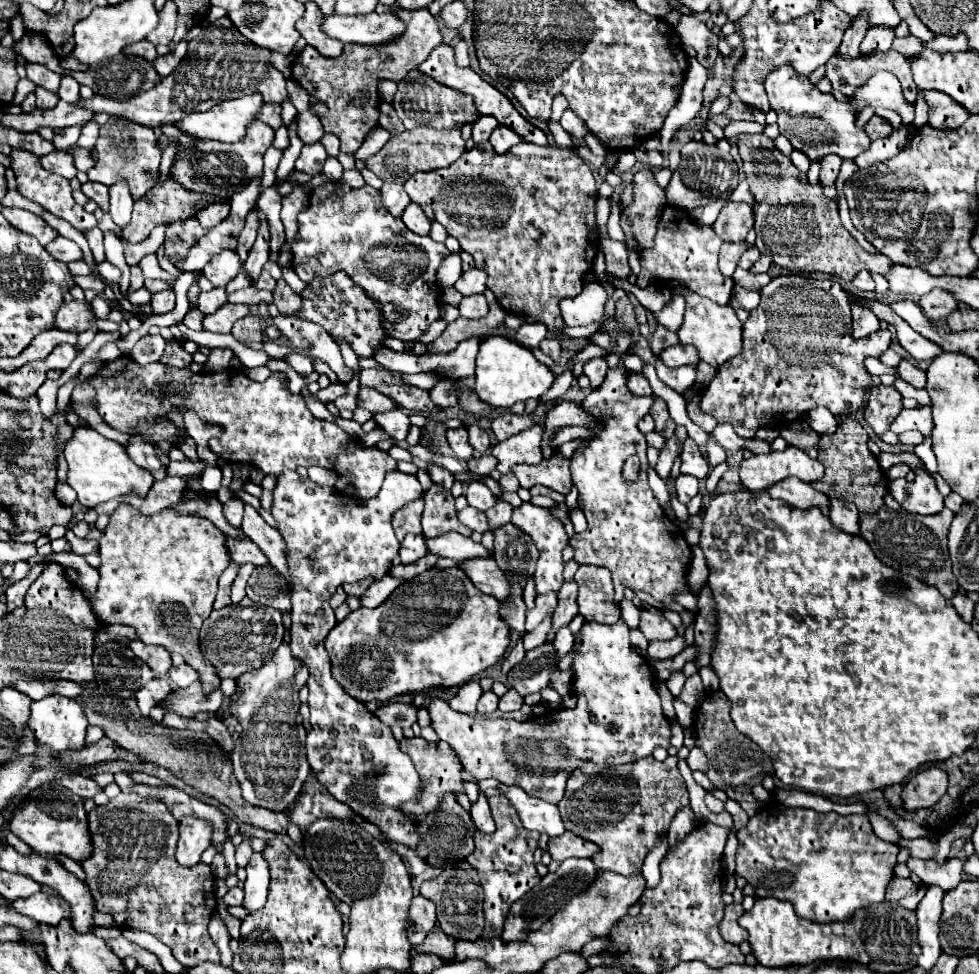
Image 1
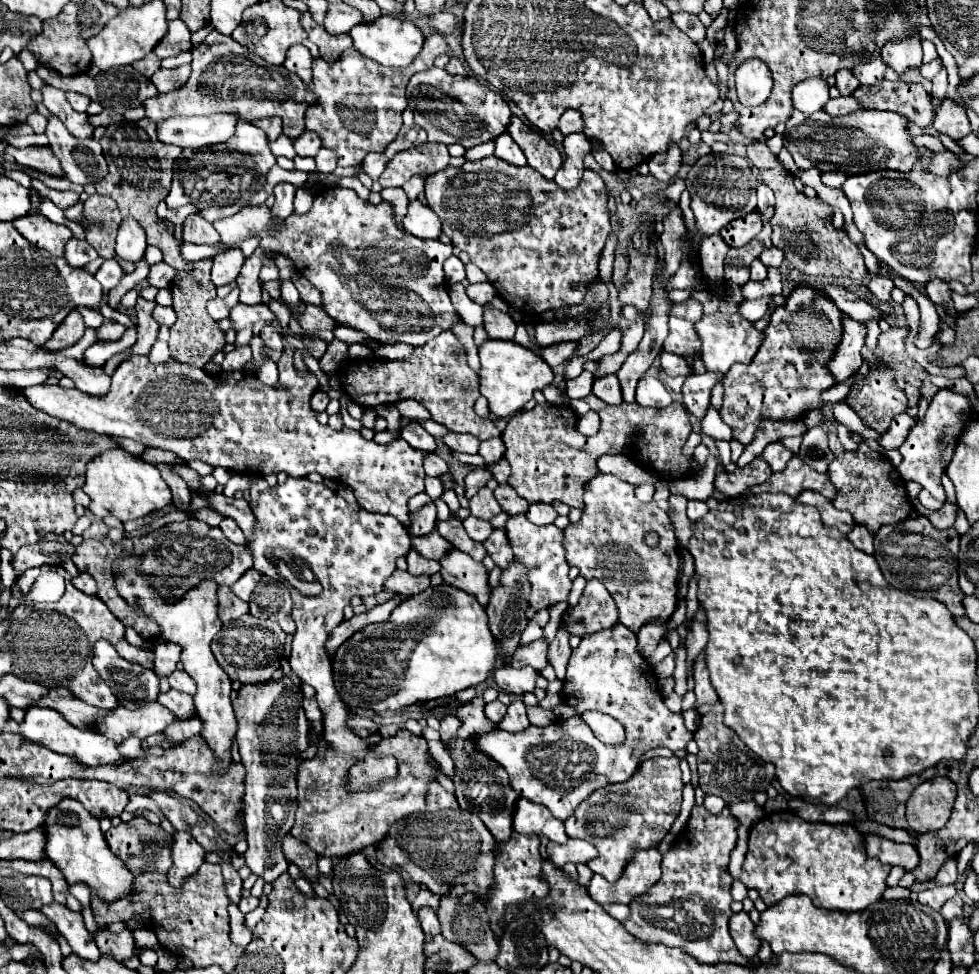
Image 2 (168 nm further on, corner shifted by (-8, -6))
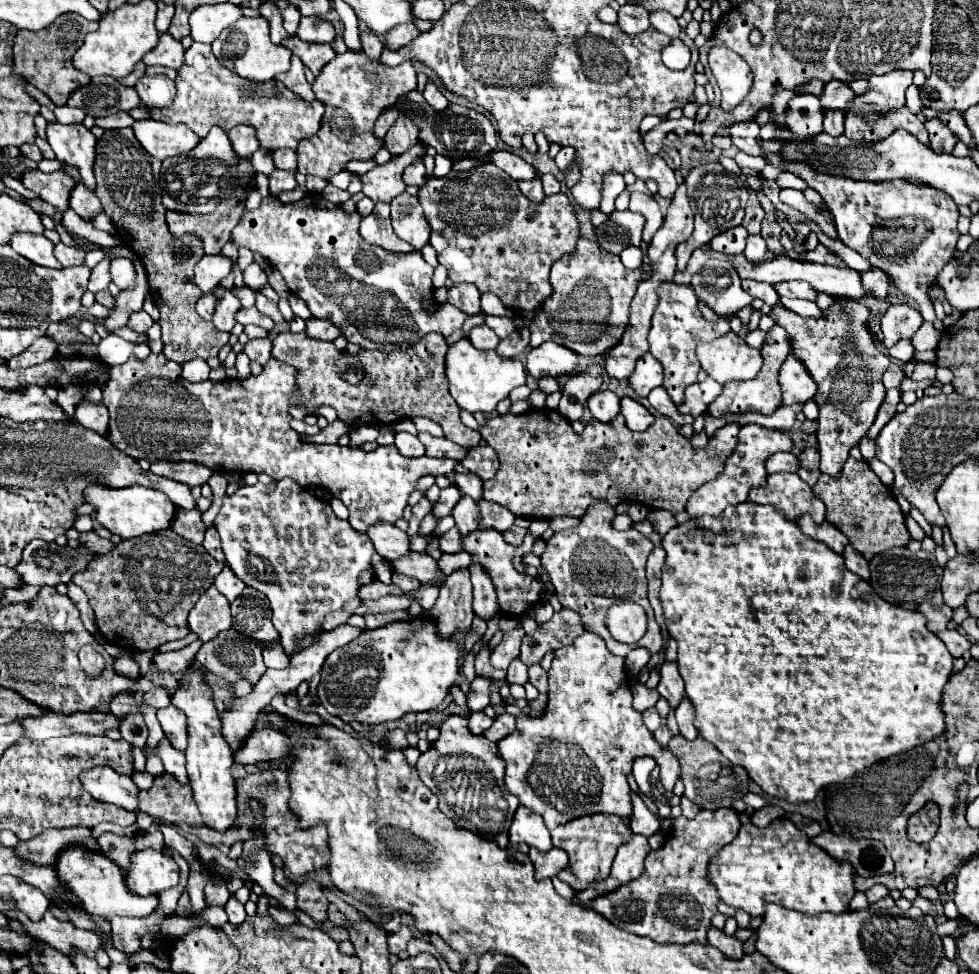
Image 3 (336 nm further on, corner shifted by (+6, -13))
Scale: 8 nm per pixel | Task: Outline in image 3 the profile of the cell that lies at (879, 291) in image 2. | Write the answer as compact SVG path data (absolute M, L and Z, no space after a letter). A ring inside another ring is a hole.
M873 269L873 271L861 273L861 283L863 283L863 289L869 291L875 299L883 301L887 297L889 277L881 269Z

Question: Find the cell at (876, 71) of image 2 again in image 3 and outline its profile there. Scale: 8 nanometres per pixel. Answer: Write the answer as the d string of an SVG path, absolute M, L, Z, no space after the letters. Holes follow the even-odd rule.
M829 81L821 95L821 107L827 109L845 109L857 95L851 91L849 83L845 81Z

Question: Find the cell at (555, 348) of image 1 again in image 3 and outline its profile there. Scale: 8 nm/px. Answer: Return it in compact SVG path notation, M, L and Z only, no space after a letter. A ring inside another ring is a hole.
M547 341L527 353L527 371L533 377L553 375L559 377L563 373L573 373L577 369L577 355L565 345Z

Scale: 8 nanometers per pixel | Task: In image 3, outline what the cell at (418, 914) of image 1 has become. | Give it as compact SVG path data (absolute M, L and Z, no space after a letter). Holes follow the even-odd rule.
M401 925L401 929L399 929L397 933L391 933L391 935L389 935L389 951L395 953L395 955L401 953L401 951L405 951L405 949L407 949L407 943L409 943L411 939L415 939L411 927Z

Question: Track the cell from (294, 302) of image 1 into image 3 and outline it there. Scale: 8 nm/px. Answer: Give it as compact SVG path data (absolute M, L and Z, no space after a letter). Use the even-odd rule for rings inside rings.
M315 317L305 319L305 333L311 339L321 339L321 341L333 341L337 339L341 333L337 333L337 329L333 329L333 325L329 325L329 321L321 321Z

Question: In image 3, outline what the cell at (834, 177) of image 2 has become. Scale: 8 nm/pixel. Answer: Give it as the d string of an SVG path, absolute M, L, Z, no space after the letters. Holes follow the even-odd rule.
M790 172L782 173L776 178L775 182L781 189L793 188L803 192L808 187L808 184L803 179Z

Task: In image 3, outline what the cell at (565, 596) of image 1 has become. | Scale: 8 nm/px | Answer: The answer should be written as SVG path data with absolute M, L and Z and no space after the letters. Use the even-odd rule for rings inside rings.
M539 663L529 667L529 681L537 687L539 693L547 693L547 671Z

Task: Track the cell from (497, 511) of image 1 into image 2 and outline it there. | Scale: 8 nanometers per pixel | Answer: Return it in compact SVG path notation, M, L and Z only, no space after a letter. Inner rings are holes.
M493 530L491 538L487 538L487 542L483 542L483 546L485 546L487 554L493 558L495 566L499 566L501 570L505 570L511 564L513 554L511 554L511 546L509 546L505 530Z

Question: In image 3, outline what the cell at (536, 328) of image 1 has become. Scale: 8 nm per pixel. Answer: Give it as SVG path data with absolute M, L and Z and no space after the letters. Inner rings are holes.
M581 239L577 243L577 253L565 255L559 261L553 263L551 269L551 281L553 281L553 297L545 301L541 311L531 321L531 347L537 347L545 341L555 341L577 355L583 357L597 357L597 353L605 351L605 345L613 345L613 341L621 339L621 333L625 331L625 325L629 323L629 303L633 299L633 293L637 289L637 281L641 281L641 269L627 269L617 255L611 255L603 251L593 241Z

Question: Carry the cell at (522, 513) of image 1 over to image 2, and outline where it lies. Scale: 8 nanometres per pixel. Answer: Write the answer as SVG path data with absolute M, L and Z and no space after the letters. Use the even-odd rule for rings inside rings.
M525 514L509 516L505 524L505 532L511 544L511 550L515 554L515 560L519 560L527 568L527 578L531 584L531 598L529 606L535 610L549 608L557 602L565 602L571 590L571 580L567 576L569 566L565 560L565 548L563 548L563 530L557 526L535 526L527 520Z

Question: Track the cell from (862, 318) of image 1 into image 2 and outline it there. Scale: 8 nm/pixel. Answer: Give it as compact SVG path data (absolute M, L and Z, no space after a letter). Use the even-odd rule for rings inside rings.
M849 316L843 318L843 334L839 340L839 346L835 346L835 354L831 356L831 362L827 364L831 370L831 376L837 382L845 382L851 378L851 374L861 366L861 346L865 340L867 328L863 322L857 322Z

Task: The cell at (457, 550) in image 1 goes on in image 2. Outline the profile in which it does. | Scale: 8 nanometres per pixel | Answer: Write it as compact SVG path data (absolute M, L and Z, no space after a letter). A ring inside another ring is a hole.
M433 530L433 532L425 534L423 538L411 536L411 548L413 548L417 554L421 554L423 558L439 560L439 558L441 558L445 552L449 552L453 546Z

